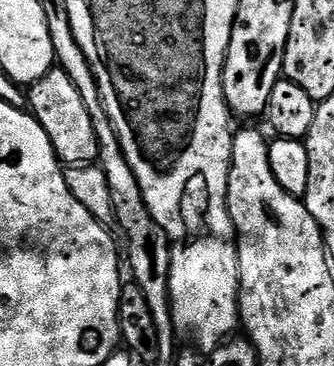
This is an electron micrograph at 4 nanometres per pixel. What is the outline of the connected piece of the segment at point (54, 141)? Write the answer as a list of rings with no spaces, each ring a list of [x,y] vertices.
[[[53,67],[49,73],[42,75],[42,79],[34,82],[27,90],[26,105],[42,131],[50,135],[50,143],[65,166],[91,165],[99,158],[100,144],[98,135],[94,135],[94,123],[90,123],[86,103],[82,103],[78,87],[70,83],[70,75],[66,75],[64,69]]]

